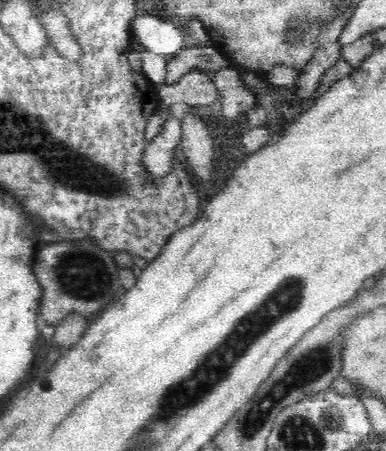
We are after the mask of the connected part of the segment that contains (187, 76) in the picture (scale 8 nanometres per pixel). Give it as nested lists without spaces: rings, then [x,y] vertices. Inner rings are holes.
[[[198,69],[186,71],[174,84],[162,84],[157,92],[163,105],[168,106],[176,102],[211,106],[218,96],[211,73]]]

